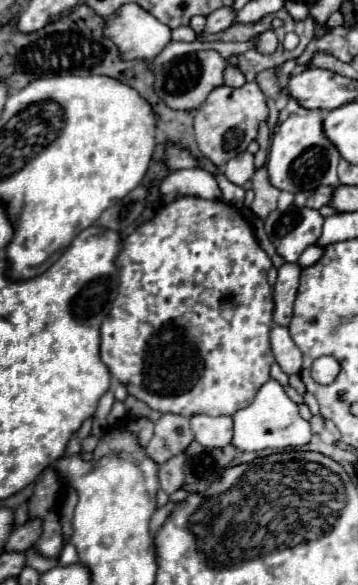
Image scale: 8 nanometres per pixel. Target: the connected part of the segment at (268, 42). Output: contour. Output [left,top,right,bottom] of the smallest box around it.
[256,30,279,54]

